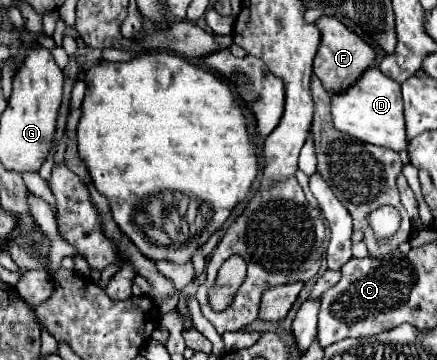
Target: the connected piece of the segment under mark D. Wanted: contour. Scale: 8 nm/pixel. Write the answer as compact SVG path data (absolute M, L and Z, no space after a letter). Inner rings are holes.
M376 66L368 68L364 78L360 78L356 86L348 88L342 94L332 94L332 118L334 126L340 132L346 132L362 142L382 146L394 152L408 150L410 140L406 138L406 120L400 84L382 74Z

